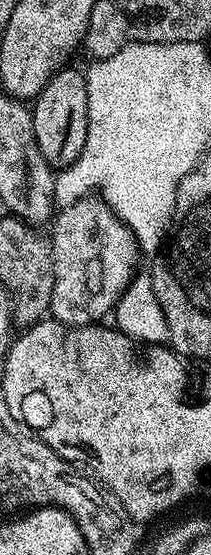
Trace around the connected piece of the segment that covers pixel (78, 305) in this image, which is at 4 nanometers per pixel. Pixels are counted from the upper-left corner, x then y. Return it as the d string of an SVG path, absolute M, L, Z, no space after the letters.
M98 196L82 198L54 215L49 245L53 264L50 317L70 328L104 321L137 273L141 251L131 229Z

